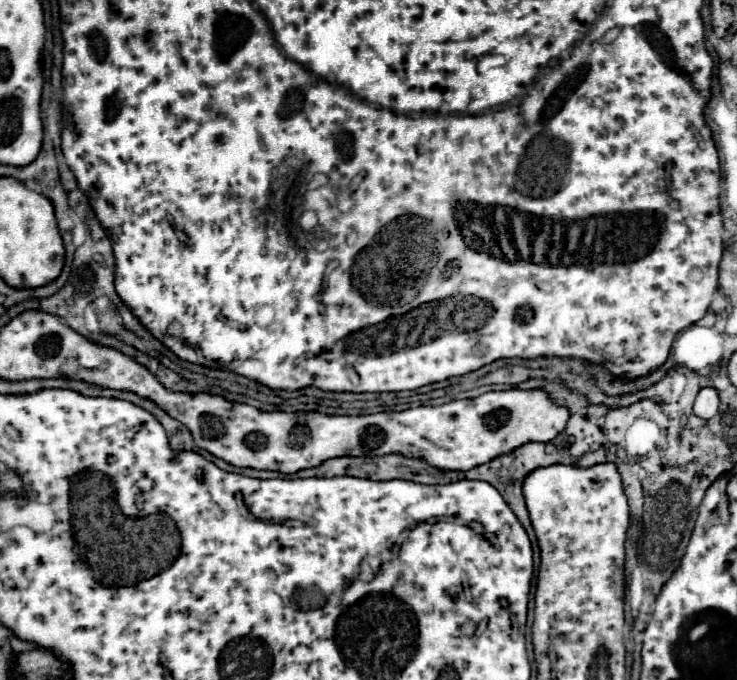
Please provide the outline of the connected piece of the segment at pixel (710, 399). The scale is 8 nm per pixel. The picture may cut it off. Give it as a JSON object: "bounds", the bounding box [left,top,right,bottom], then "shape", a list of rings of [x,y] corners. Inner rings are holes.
{"bounds":[694,388,718,420],"shape":[[[702,388],[694,402],[694,414],[704,420],[710,420],[718,412],[718,404],[718,392],[714,388]]]}

